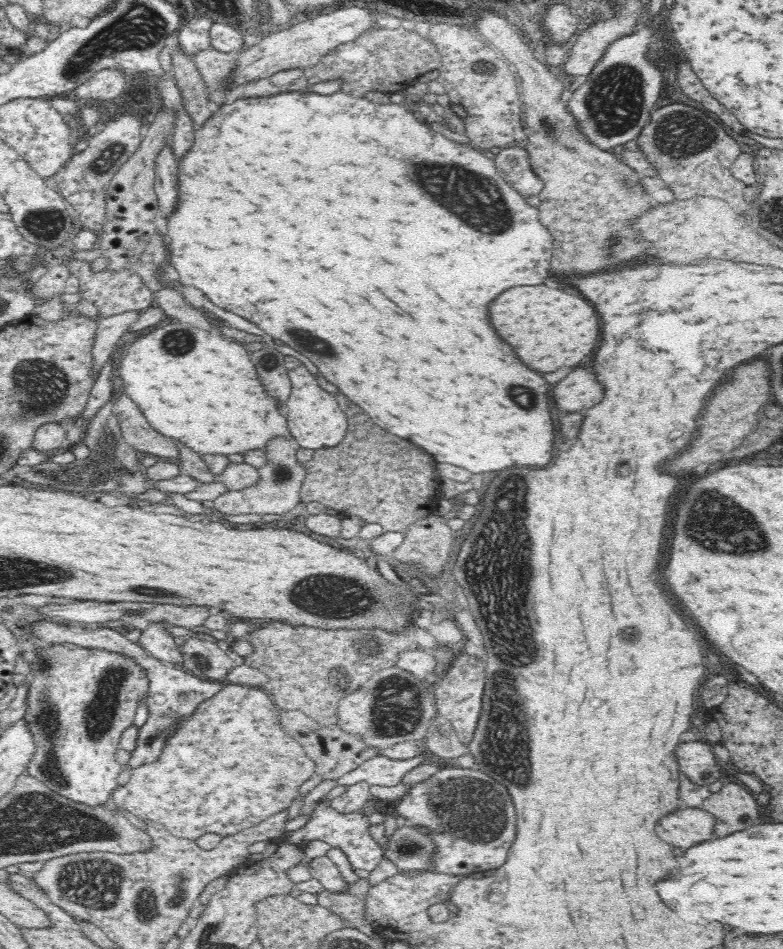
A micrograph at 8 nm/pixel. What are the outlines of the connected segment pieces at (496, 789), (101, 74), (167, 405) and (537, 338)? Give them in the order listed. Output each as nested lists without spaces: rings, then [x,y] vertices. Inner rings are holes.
[[[444,767],[408,788],[403,797],[395,800],[393,814],[402,815],[408,824],[427,828],[434,841],[432,869],[446,874],[481,875],[485,870],[494,870],[506,862],[510,846],[516,836],[516,811],[508,790],[492,780],[489,774],[478,768]]]
[[[104,68],[96,72],[87,82],[78,86],[78,89],[70,95],[75,99],[112,100],[124,90],[127,82],[128,77],[124,75],[124,72]]]
[[[164,319],[125,345],[120,360],[119,376],[126,386],[124,388],[126,394],[140,406],[140,410],[144,412],[154,430],[174,440],[180,440],[182,444],[190,446],[200,454],[224,454],[224,456],[244,454],[246,450],[264,448],[264,444],[276,436],[284,436],[293,441],[293,436],[288,430],[288,420],[278,412],[276,400],[270,398],[260,386],[258,374],[254,370],[254,364],[250,362],[246,348],[217,329],[207,331],[196,328],[190,323]],[[178,325],[182,332],[190,334],[192,342],[190,346],[180,348],[180,356],[174,356],[168,348],[170,348],[170,336],[178,332]],[[194,360],[200,360],[200,368],[190,368]]]
[[[516,286],[490,304],[490,322],[496,334],[508,342],[520,362],[536,372],[556,372],[560,366],[576,366],[598,346],[600,324],[594,308],[578,296],[548,286]]]

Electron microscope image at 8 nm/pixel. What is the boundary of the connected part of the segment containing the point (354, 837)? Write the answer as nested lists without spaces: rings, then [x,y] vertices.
[[[327,795],[314,806],[313,812],[303,828],[295,832],[283,832],[280,839],[295,845],[302,845],[315,840],[328,843],[330,846],[342,850],[353,868],[363,868],[368,872],[376,870],[376,866],[383,857],[379,842],[369,834],[368,817],[362,815],[360,811],[342,814],[334,810],[331,807],[331,799]]]

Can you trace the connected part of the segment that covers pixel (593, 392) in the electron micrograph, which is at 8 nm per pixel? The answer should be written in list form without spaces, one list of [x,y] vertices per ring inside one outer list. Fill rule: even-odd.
[[[578,368],[570,372],[560,384],[552,388],[554,406],[562,412],[578,412],[592,408],[604,396],[602,386],[596,382],[596,376]]]

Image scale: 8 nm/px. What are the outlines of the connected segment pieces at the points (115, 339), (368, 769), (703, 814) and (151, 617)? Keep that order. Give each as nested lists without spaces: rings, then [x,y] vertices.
[[[128,311],[98,320],[94,344],[92,344],[92,384],[99,377],[101,368],[110,360],[115,346],[125,335],[126,330],[138,320],[139,311]]]
[[[419,752],[415,757],[407,760],[391,760],[382,755],[376,755],[362,763],[358,768],[350,770],[341,776],[337,782],[344,786],[357,782],[368,782],[369,785],[398,786],[403,782],[406,771],[416,768],[416,765],[426,762],[426,758]]]
[[[679,807],[660,818],[656,832],[660,838],[678,848],[690,848],[698,842],[712,838],[715,816],[702,808]]]
[[[166,603],[156,606],[155,610],[146,610],[140,616],[145,616],[149,622],[164,622],[171,627],[194,629],[204,626],[211,616],[209,609],[208,606],[176,606]]]

